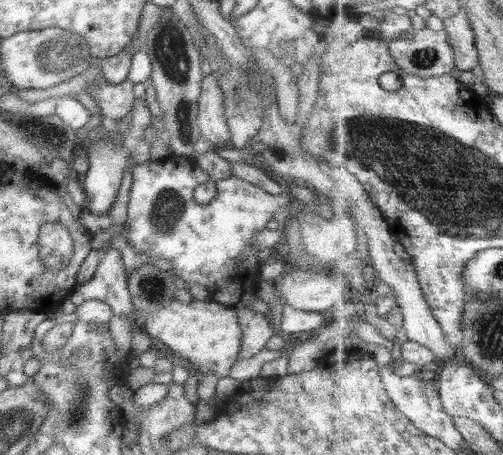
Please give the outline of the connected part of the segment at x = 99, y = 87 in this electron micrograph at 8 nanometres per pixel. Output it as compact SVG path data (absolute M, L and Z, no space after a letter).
M127 80L115 85L101 82L88 91L98 106L102 118L117 122L130 114L135 99L131 92L132 86Z

